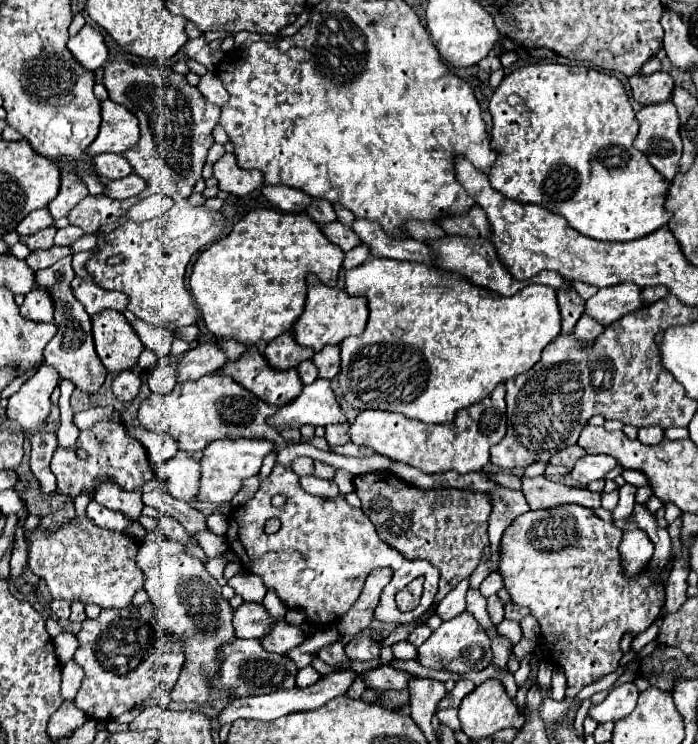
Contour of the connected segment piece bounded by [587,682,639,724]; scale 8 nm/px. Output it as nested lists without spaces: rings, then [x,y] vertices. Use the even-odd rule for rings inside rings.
[[[633,682],[621,684],[615,690],[611,690],[609,696],[601,704],[593,704],[589,708],[587,716],[593,718],[597,724],[617,722],[617,720],[629,716],[629,712],[637,704],[637,696],[639,696],[639,690],[637,690],[637,686]]]

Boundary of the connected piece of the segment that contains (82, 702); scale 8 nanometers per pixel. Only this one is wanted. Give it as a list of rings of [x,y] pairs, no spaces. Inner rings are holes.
[[[151,602],[119,610],[101,610],[95,620],[87,618],[81,624],[77,640],[79,648],[73,660],[83,668],[85,676],[75,696],[75,706],[99,722],[113,720],[143,704],[157,686],[169,692],[185,660],[183,644],[159,628]]]

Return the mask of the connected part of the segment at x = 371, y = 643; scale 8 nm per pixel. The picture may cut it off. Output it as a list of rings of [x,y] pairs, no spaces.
[[[357,636],[345,644],[347,658],[355,658],[355,660],[375,660],[379,656],[379,650],[381,650],[379,644],[369,636]]]

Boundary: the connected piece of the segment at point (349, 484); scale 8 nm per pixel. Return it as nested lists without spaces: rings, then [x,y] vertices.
[[[337,470],[335,474],[335,484],[339,486],[339,494],[347,494],[349,490],[353,490],[353,474],[345,472],[345,470]]]

